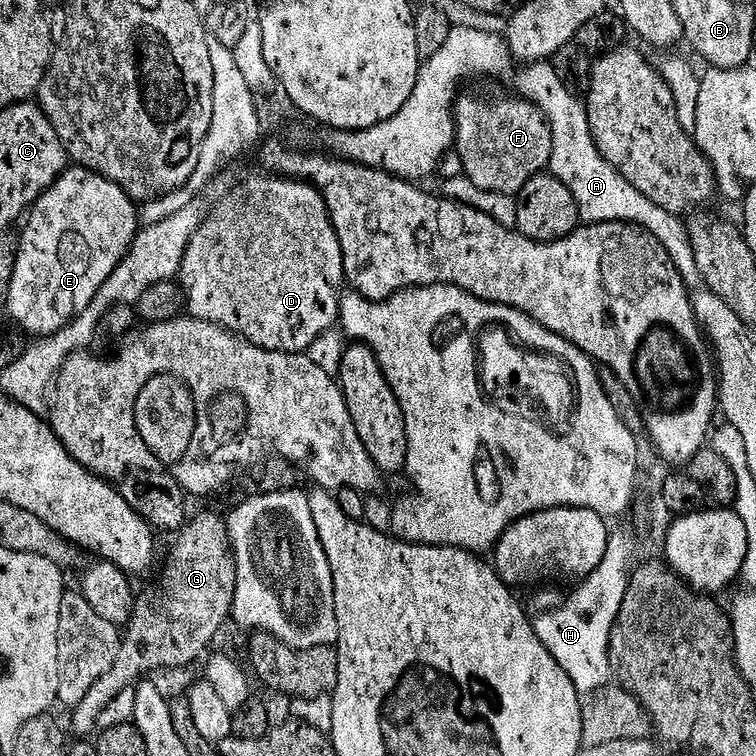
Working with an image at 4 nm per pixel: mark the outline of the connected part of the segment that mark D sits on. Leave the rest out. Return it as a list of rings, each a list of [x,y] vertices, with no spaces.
[[[268,174],[258,177],[257,180],[248,180],[245,184],[237,183],[232,191],[227,192],[218,203],[211,205],[208,217],[200,224],[200,229],[190,238],[190,242],[184,250],[178,273],[178,284],[182,289],[183,299],[186,301],[187,315],[191,319],[205,320],[216,324],[219,328],[226,328],[229,332],[243,336],[251,344],[257,344],[259,348],[265,348],[271,352],[299,352],[301,354],[307,353],[319,341],[316,339],[331,324],[337,323],[344,283],[342,246],[338,242],[338,234],[334,230],[332,219],[328,216],[326,202],[321,198],[318,189],[313,188],[311,184],[302,184],[299,180],[273,178]]]

